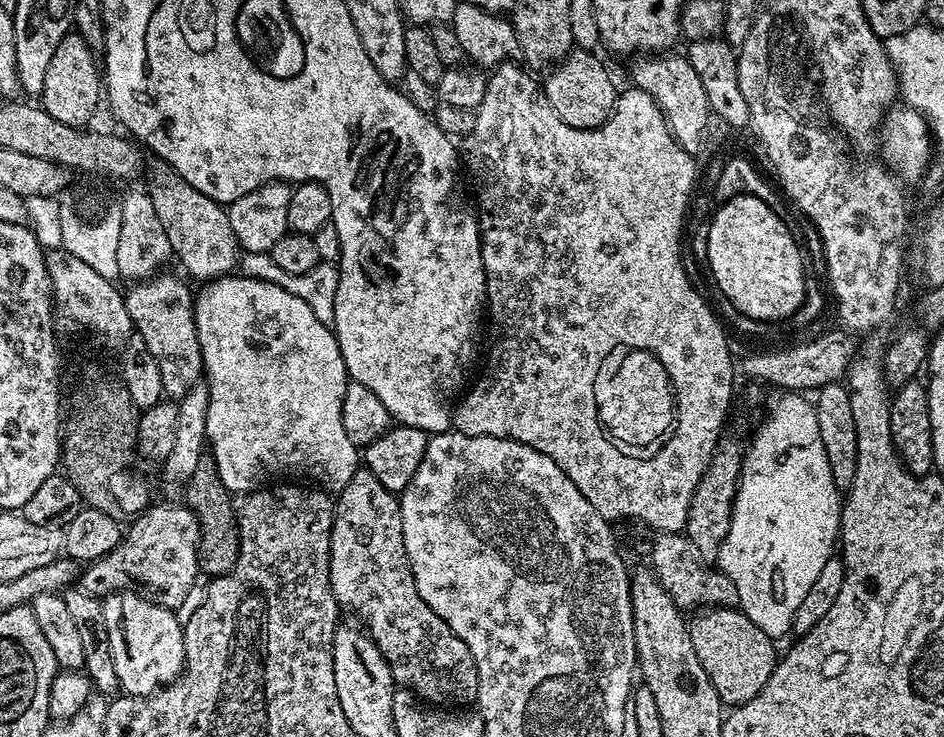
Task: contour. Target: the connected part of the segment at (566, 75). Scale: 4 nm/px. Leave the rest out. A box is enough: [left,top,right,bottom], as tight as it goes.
[542,50,618,129]

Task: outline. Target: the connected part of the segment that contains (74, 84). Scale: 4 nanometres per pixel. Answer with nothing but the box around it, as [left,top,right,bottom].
[39,34,102,128]

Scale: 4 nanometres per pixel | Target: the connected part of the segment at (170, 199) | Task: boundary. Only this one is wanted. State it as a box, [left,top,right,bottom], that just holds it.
[144,156,240,274]

